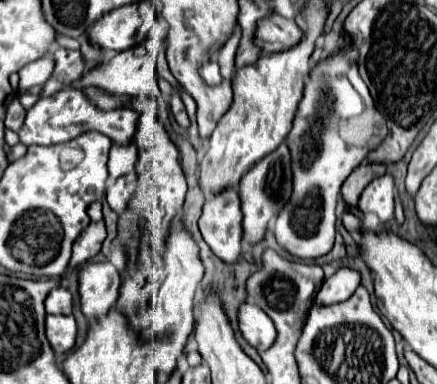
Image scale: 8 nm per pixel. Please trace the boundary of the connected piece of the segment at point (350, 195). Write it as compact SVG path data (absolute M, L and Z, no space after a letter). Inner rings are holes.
M361 164L357 166L351 176L345 180L345 184L341 186L341 198L347 206L355 208L357 200L361 196L361 192L365 190L365 186L375 180L377 176L385 174L385 166L383 164Z

